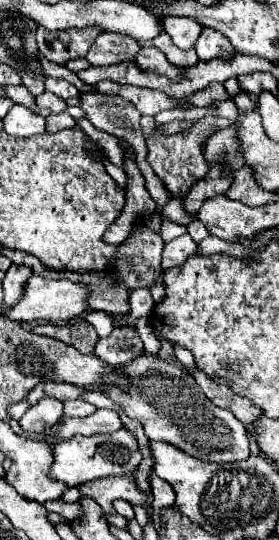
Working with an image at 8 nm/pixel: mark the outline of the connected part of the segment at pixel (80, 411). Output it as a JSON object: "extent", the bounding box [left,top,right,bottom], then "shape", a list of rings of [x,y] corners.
{"extent":[65,399,97,417],"shape":[[[83,399],[65,401],[65,417],[87,417],[87,415],[91,415],[95,411],[97,411],[97,407],[83,401]]]}

